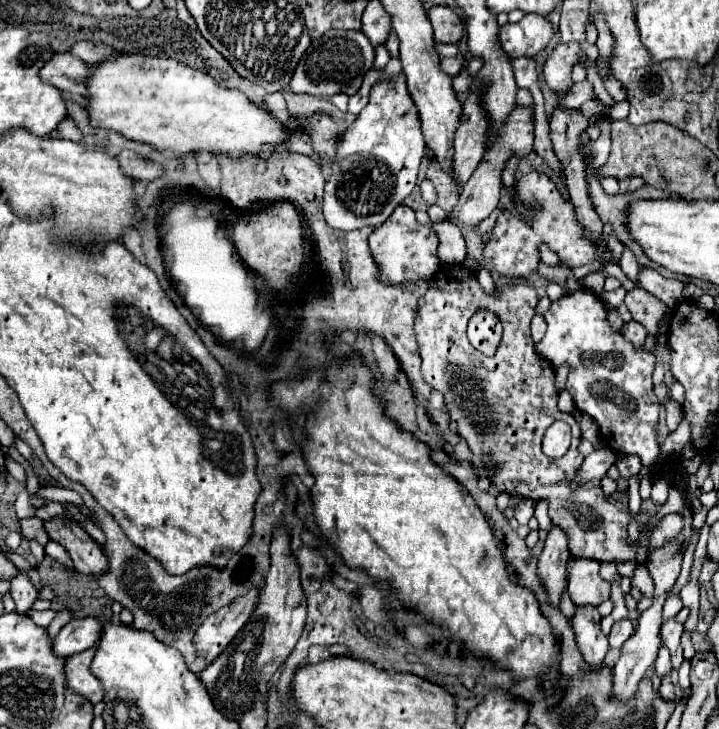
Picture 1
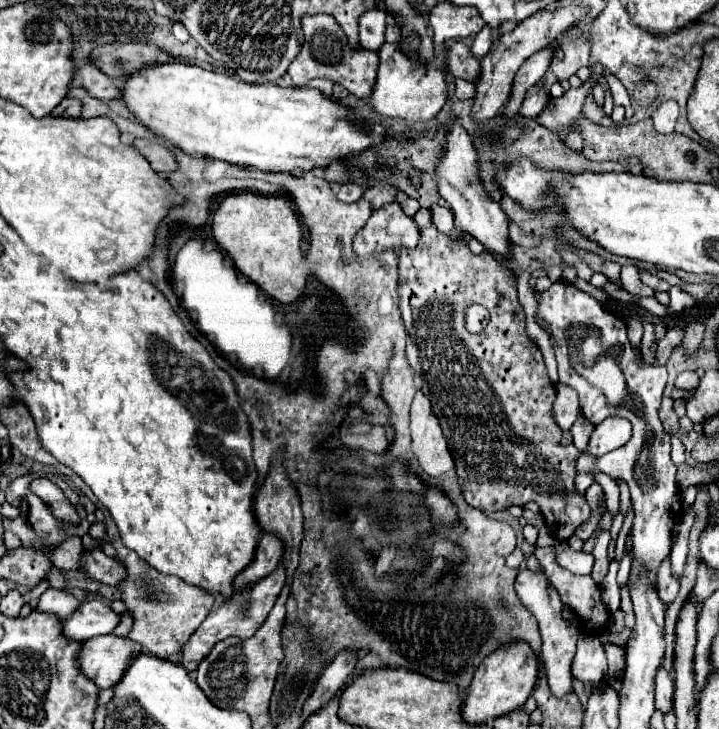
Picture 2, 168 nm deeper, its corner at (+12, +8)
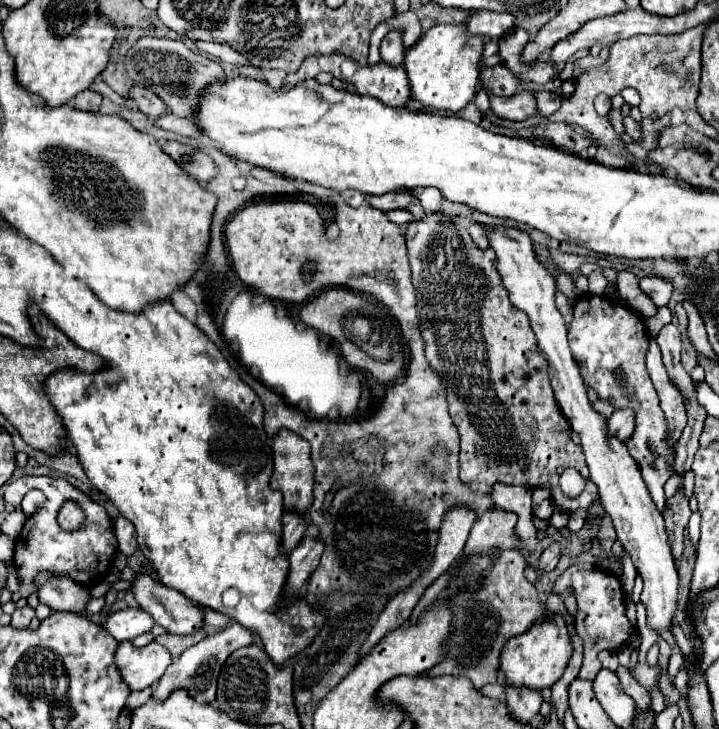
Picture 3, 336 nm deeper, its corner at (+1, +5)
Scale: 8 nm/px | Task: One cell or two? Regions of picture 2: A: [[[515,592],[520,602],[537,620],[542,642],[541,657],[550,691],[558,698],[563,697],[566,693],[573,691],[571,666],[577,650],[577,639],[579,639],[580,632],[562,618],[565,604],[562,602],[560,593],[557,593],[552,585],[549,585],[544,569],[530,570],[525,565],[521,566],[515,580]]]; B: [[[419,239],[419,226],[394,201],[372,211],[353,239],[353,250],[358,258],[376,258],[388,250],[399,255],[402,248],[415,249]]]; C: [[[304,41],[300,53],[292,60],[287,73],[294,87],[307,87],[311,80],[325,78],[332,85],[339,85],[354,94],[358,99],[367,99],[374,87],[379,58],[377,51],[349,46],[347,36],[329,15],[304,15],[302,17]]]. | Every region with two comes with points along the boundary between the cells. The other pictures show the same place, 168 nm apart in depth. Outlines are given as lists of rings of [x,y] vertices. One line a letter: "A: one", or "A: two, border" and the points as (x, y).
A: one
B: one
C: one

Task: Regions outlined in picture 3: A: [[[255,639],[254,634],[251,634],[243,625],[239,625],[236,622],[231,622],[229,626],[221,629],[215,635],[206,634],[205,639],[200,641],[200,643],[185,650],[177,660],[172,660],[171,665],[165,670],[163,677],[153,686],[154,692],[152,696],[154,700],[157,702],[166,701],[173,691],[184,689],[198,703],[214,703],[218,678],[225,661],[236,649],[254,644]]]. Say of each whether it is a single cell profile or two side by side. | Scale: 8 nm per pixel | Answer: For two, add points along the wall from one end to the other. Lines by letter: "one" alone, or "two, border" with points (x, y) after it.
A: one

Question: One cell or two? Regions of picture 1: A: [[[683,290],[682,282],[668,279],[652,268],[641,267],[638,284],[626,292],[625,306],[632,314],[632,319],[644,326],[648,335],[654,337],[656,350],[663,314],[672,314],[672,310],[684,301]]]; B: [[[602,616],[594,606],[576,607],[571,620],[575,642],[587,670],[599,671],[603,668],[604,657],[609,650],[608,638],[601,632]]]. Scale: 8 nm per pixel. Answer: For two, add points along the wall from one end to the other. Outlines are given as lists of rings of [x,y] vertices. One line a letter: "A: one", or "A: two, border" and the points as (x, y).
A: two, border (636, 285), (647, 289), (672, 309)
B: one

